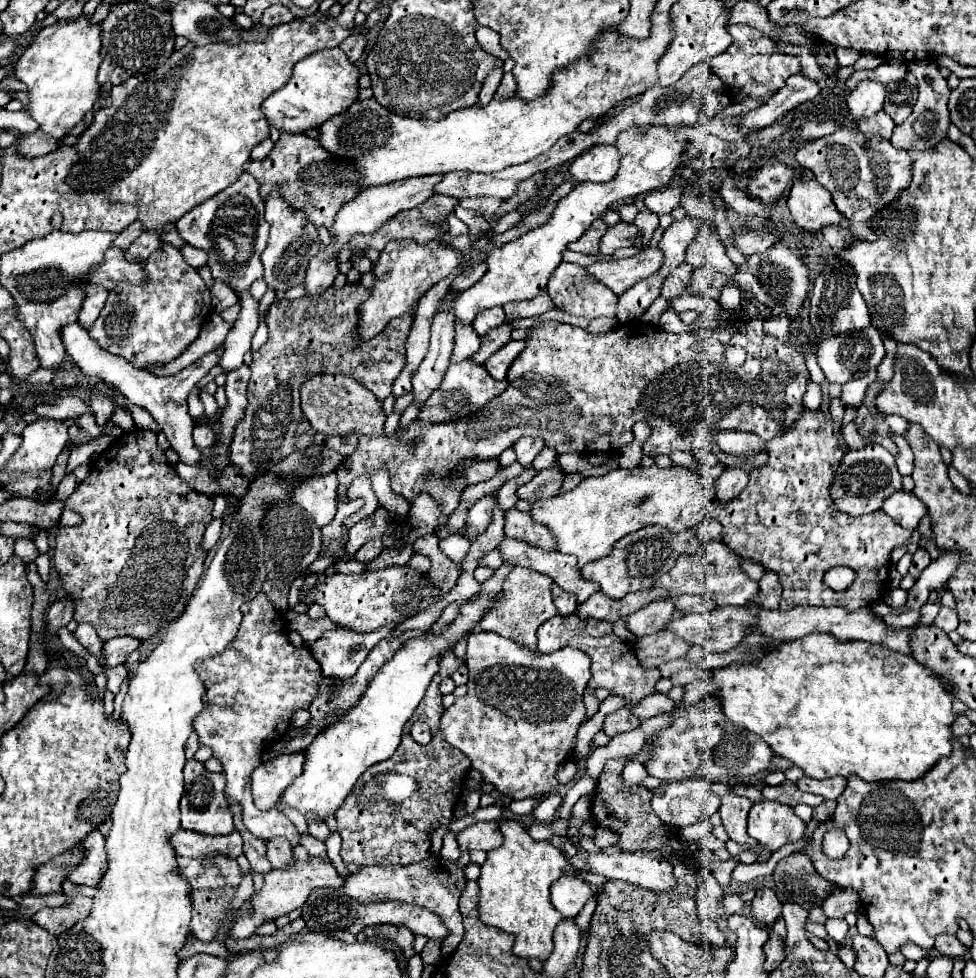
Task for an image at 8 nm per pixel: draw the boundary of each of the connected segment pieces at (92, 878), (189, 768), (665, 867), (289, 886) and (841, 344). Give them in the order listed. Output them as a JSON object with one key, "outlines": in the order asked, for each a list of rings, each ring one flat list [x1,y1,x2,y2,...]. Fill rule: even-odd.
{"outlines":[[[94,829,84,839,84,857,80,859,78,865,70,867,70,873,68,873,68,879,72,883,96,887,96,883,102,879,102,875,106,871,104,841,106,841,106,837,98,829]],[[186,761,184,767,184,795,180,801,180,811,182,811,182,829,206,833,206,835,228,835,228,831,234,829,232,821,232,811,226,801,226,777,222,773,210,773,202,763,198,761]],[[620,851,620,853,588,853,586,871,608,879,622,879,636,883,650,891,668,891,674,883,672,865,664,857,654,857,648,851]],[[312,857,310,861,296,861,294,869,288,871,280,871,280,869,272,869,270,873,266,873,264,877,264,887,260,891,254,891,250,895,250,909,248,913,240,915,234,925,230,927,230,931,226,933,224,939,246,939,250,935,256,933,256,929,266,923,266,921,274,921,286,913,290,913,296,907,302,907,302,903,308,899,310,891,320,889,320,887,336,887,340,889,344,883,344,879,340,877,340,873,334,869,334,865,326,859,320,857]],[[864,327,864,329,856,329,850,333,840,333,834,335,830,339,820,341,820,345,816,347,816,357,818,357,818,365,824,371,826,379,830,383,848,383,852,379,860,379,864,377,864,373,872,367,878,367,878,363,884,357,884,343,880,333,874,327]]]}

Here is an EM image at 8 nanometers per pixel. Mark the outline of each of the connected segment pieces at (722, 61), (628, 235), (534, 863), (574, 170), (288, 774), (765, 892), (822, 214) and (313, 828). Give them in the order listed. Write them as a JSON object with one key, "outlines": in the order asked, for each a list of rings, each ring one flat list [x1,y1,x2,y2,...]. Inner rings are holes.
{"outlines":[[[728,25,727,30,732,35,732,45,724,53,712,57,710,67,732,91,736,101,742,101,744,97,760,97,768,101,780,87,784,87,790,75,800,71,800,59,776,51,774,41,758,29,748,25]],[[618,223,616,227,610,227,600,241,600,255,610,257,616,249,634,245,636,235,638,235,638,229,634,223]],[[502,821,500,831,504,843,488,853,478,879,480,885,480,919,496,929,516,937,512,953,518,957,548,959,554,943,552,933,562,921,562,915,550,901,550,885,564,875,578,875,580,871,548,841,534,841,518,821]],[[594,145,574,159,570,173,576,181,608,183,614,179,620,167,620,153,616,145]],[[302,753,280,755,256,767,252,773,252,797,258,809,272,809,276,799,284,793,286,787,294,783,296,777,302,775]],[[762,887,756,891,756,897,752,899,752,915,766,927,774,923,780,917,780,907,782,903,778,901,776,893,768,887]],[[796,181,788,195,788,209,798,227,816,233,828,225,844,225,844,215,836,209,830,191,816,181]],[[312,819,312,823,308,823,308,827,310,827,310,835,312,837,316,837,316,839,320,839,320,841,326,841,326,837,330,835,330,829,326,827,326,823,316,823,316,819]]]}

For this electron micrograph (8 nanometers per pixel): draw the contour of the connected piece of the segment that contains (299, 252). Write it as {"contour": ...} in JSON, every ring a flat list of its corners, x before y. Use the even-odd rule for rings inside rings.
{"contour":[[272,193,272,197,266,199,266,221,270,223,270,239,268,247,260,255,260,261,264,265,264,281,268,289,284,293,292,285,296,287,304,281,304,267,308,265,308,259,312,259,312,255,316,255,316,251,320,249,320,239,316,227,308,223,306,215,288,207,288,203,278,197,278,193]]}

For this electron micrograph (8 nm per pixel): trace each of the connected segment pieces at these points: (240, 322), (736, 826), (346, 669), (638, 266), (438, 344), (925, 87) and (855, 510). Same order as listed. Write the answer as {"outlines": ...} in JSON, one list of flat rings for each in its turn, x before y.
{"outlines":[[[244,291,238,297,240,297,238,319,234,321,232,329,228,331,224,343,218,347,220,349,218,365,224,371,234,371,244,363,242,359,250,351,250,341,258,329,260,301,250,291]],[[712,783,712,791,720,797,720,817,722,823,730,835,730,839,738,843,746,843,748,847,756,845,756,841,746,833,746,819,748,811,752,807,752,801,748,797,740,797,732,793,732,785,728,783]],[[398,623,386,627,384,631,374,631,372,635,360,635,344,629,330,629,324,631,320,639,310,645,314,659,320,663,322,673,328,677,350,679,360,663,366,659,368,651,384,639]],[[646,247,642,253,628,259,602,259,586,267,588,275,604,283,616,295,622,295,634,283,644,277,650,277,660,269,662,251]],[[438,307,432,321,430,349,412,377,414,403,418,403,420,407,430,397,430,393,440,385,440,379,444,377,444,371,450,363,452,347,454,347,452,315,440,315,440,307]],[[912,61,908,69,916,75,918,79,918,101,914,105,912,115,902,123,894,127,894,133,890,137,890,143,896,149,906,149,906,151,928,151,936,147,946,135,948,135,948,125,950,125,950,115,948,115,948,97,950,97,950,87,948,79,940,75,940,69,934,61]],[[866,445,864,449,848,451,842,457,838,469,834,471,834,479,830,485,830,499,836,511,858,517,880,509,880,499,888,497,892,491,898,489,902,489,902,475,894,465,892,453,888,453,882,445]]]}

